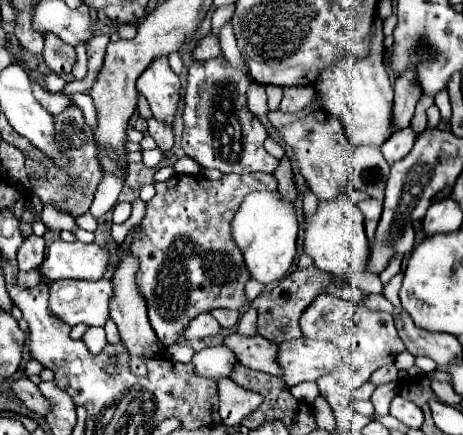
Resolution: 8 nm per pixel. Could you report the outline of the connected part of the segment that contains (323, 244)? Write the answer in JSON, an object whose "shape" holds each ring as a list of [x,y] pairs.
{"shape":[[[340,192],[340,196],[332,200],[318,202],[316,212],[312,216],[304,216],[304,254],[312,256],[314,266],[324,272],[330,272],[332,276],[346,276],[348,282],[358,290],[382,294],[384,286],[380,278],[364,272],[368,252],[370,248],[364,234],[364,216],[346,192]]]}

